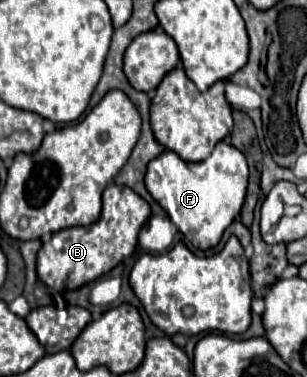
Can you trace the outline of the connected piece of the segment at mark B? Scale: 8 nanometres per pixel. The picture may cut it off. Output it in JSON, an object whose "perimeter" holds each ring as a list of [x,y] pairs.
{"perimeter":[[[109,185],[103,191],[101,219],[89,227],[69,227],[51,235],[37,253],[37,277],[53,291],[75,291],[109,273],[135,251],[137,233],[151,217],[149,203],[125,185]]]}

